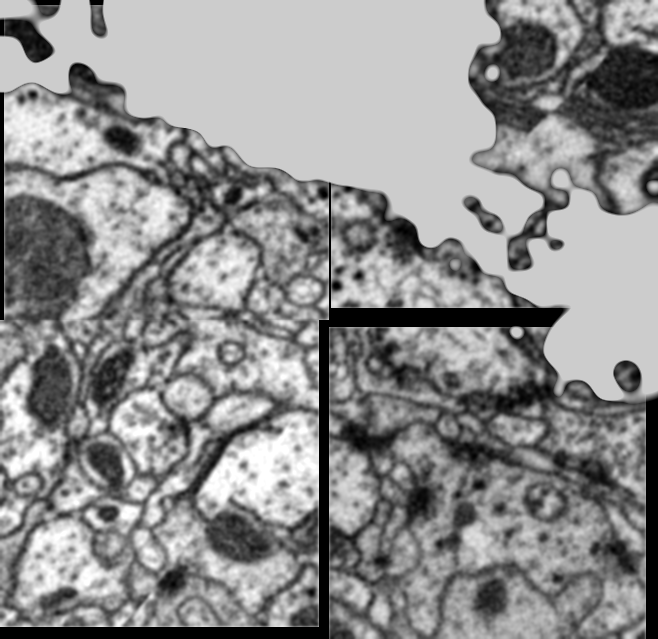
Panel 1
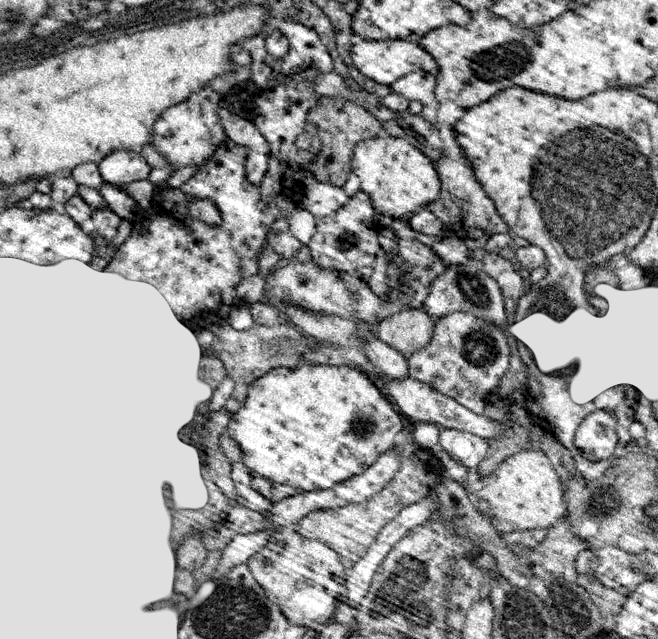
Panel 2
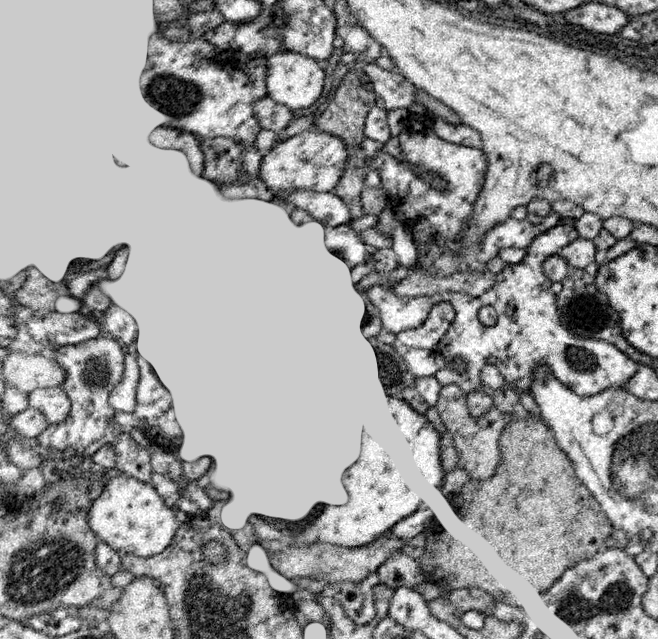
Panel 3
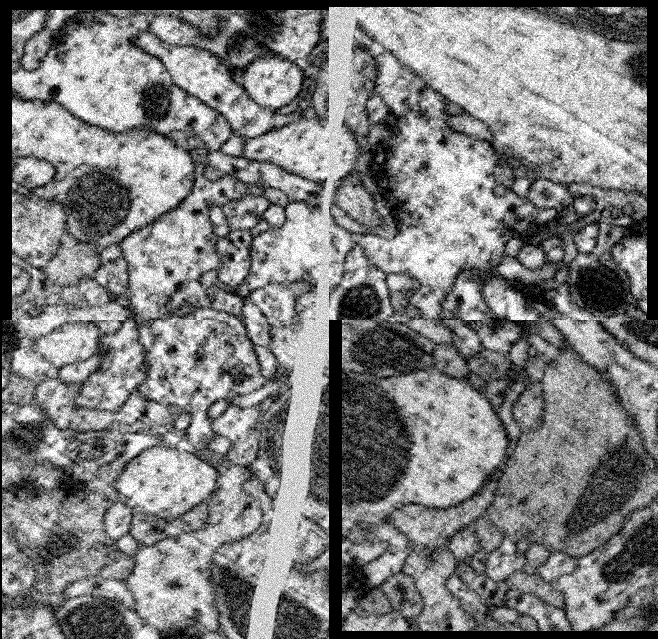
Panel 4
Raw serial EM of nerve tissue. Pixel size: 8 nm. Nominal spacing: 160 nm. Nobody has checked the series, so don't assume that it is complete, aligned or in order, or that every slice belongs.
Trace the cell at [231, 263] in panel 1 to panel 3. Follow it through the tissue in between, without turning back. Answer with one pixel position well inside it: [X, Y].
[314, 160]

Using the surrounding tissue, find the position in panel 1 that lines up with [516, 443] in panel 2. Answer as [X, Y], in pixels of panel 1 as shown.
[82, 505]

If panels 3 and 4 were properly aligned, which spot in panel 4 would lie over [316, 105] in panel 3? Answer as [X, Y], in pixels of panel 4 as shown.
[301, 101]

